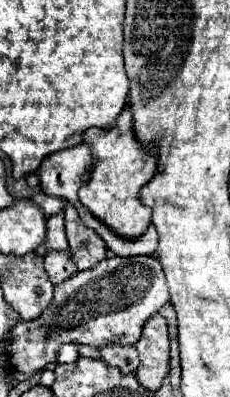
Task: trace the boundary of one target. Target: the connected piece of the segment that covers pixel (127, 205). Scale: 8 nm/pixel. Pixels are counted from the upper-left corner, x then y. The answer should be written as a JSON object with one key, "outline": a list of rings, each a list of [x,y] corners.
{"outline":[[[125,106],[125,110],[119,114],[117,126],[113,130],[87,130],[83,142],[89,142],[89,146],[93,148],[95,164],[89,180],[79,190],[81,204],[91,212],[91,216],[101,220],[121,238],[135,240],[143,236],[147,226],[151,224],[151,212],[139,202],[137,194],[143,184],[149,182],[149,178],[155,174],[157,156],[153,150],[143,150],[143,146],[135,140],[129,106]]]}

